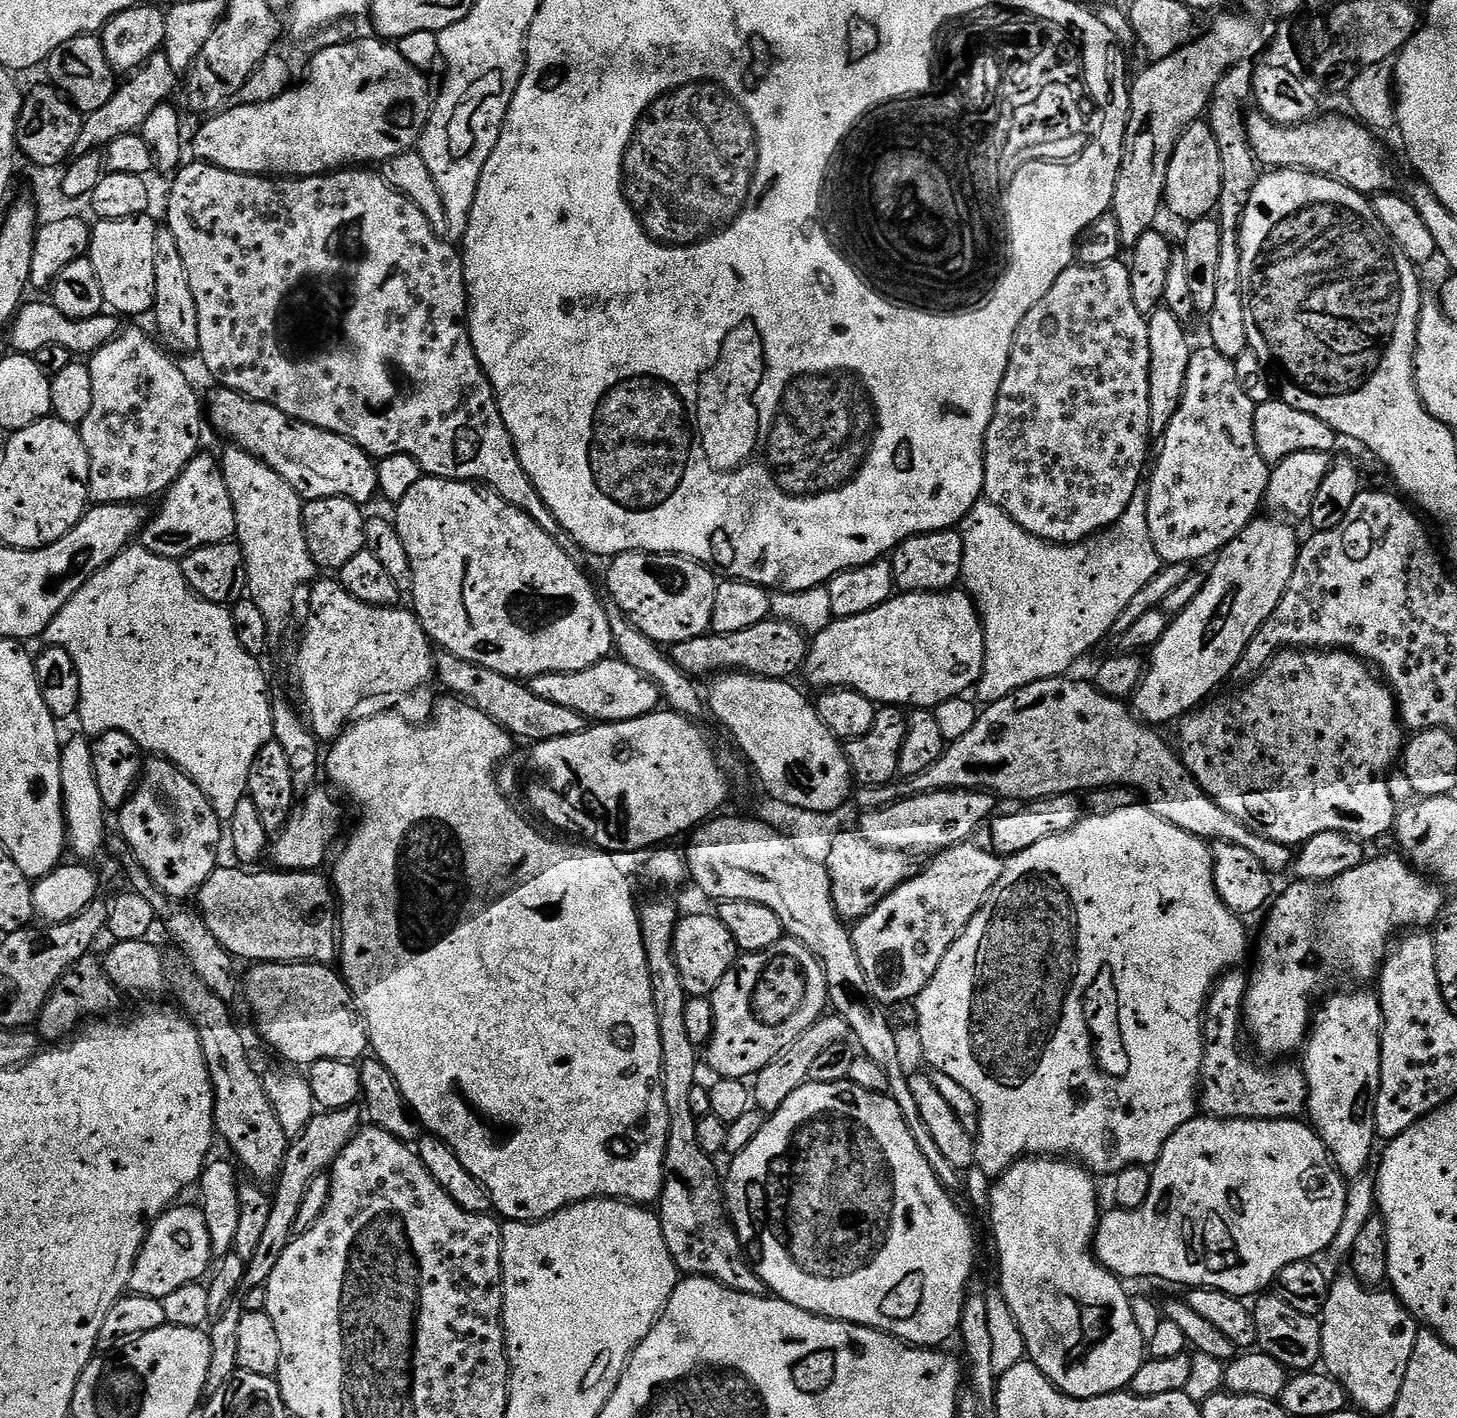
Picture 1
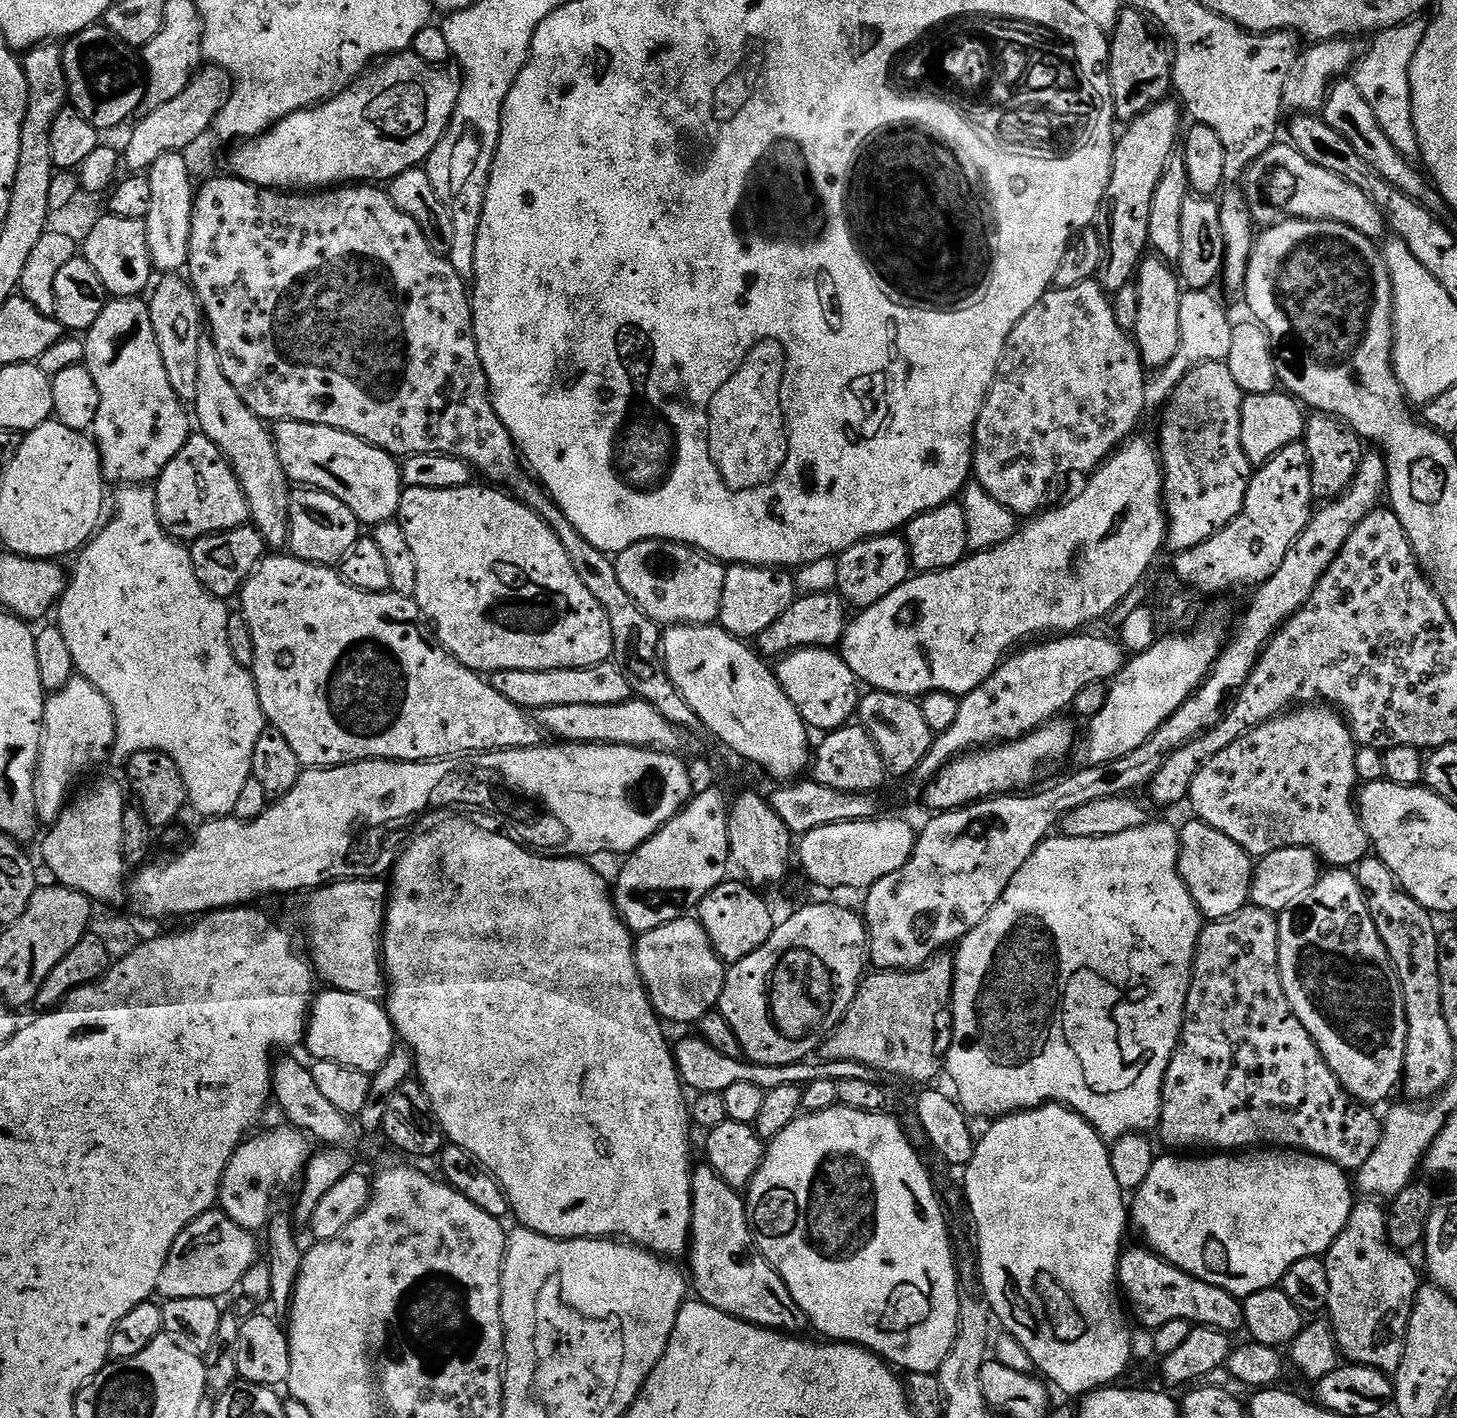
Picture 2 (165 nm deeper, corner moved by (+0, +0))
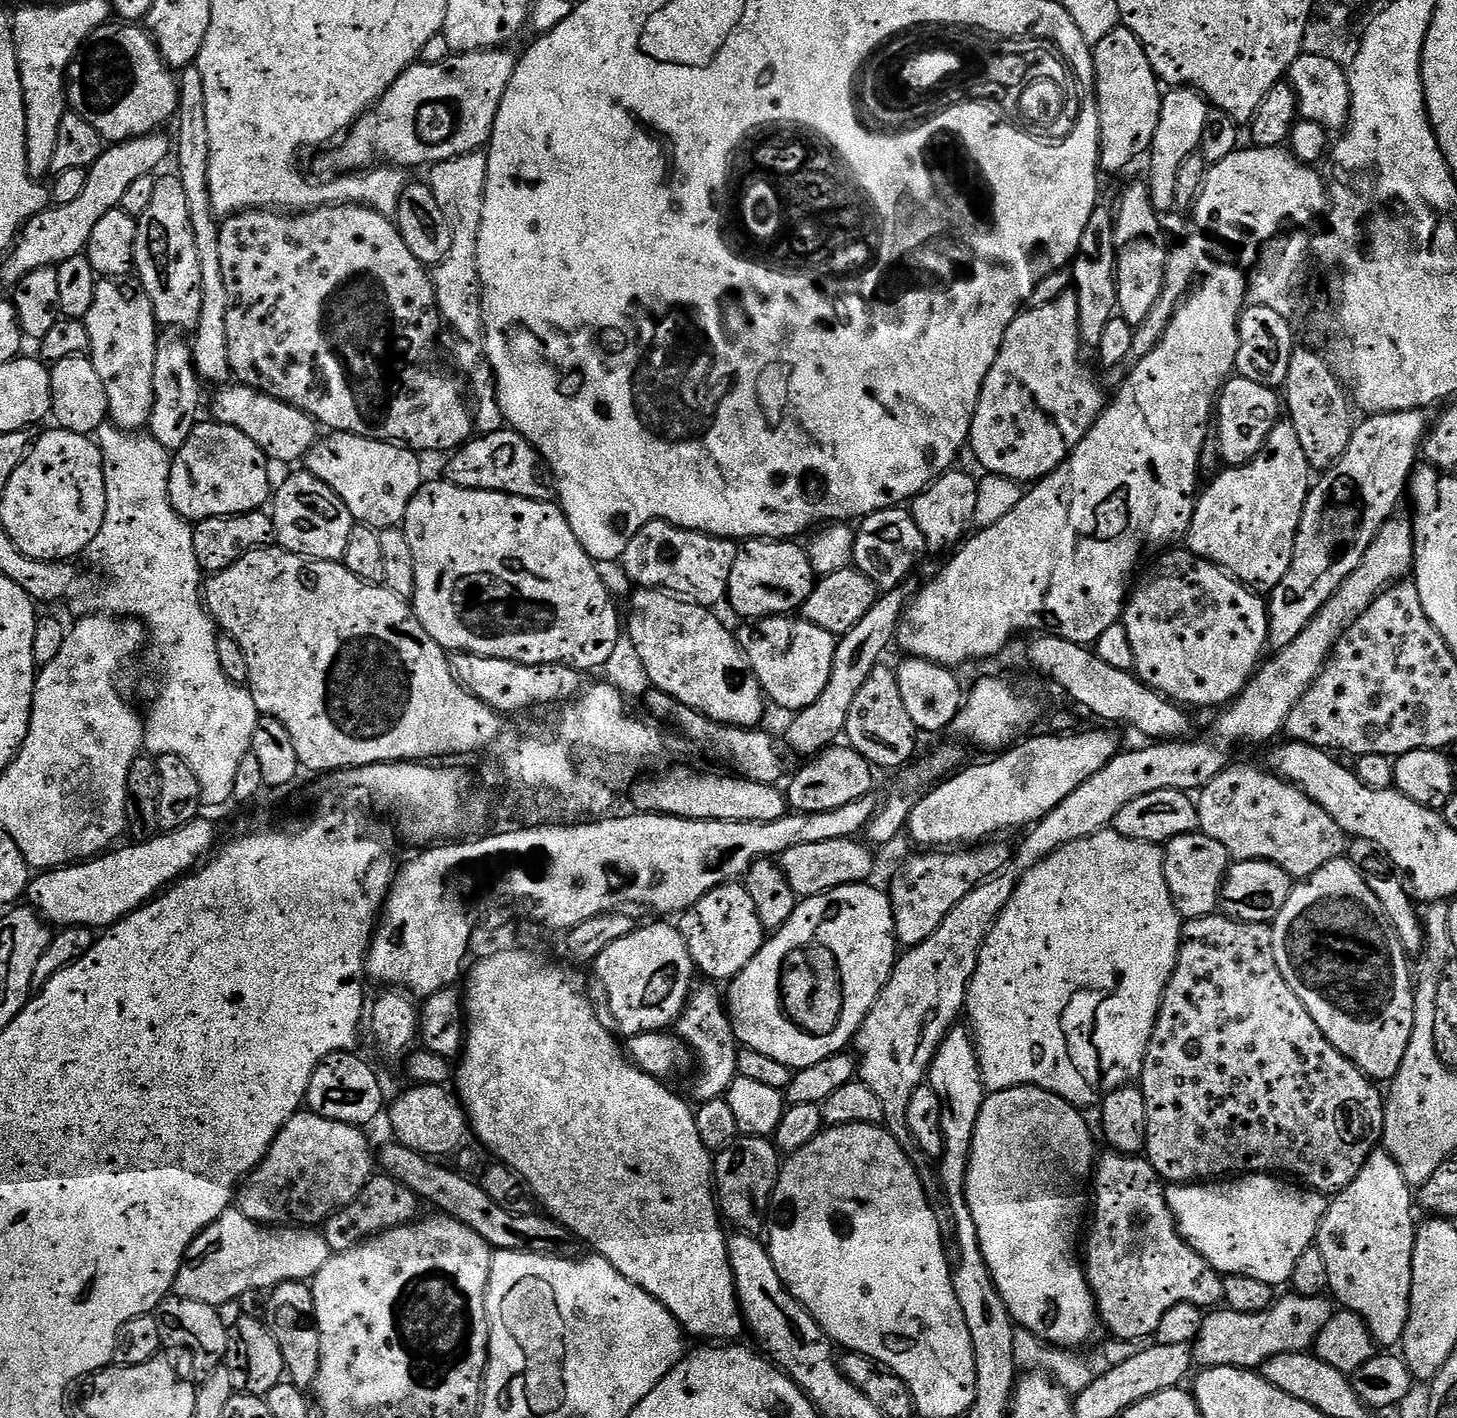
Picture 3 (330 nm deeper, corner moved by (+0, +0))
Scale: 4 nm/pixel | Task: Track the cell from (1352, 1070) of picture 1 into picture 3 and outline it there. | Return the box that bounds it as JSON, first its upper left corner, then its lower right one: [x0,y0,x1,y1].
[1270,858,1414,1082]

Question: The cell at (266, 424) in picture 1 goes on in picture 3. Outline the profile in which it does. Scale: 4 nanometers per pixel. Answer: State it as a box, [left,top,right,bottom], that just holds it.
[306,432,422,530]

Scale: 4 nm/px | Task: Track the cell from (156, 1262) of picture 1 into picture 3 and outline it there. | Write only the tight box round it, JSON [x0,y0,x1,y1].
[175,1206,333,1306]

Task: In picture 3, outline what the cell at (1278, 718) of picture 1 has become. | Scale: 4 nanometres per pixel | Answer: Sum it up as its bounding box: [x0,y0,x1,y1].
[1196,763,1346,882]

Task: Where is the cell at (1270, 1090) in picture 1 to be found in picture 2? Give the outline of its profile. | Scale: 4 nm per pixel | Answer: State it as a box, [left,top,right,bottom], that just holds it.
[1158,906,1382,1170]

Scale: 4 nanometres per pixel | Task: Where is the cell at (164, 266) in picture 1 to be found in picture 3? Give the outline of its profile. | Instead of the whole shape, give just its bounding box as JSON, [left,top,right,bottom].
[147,334,202,450]

